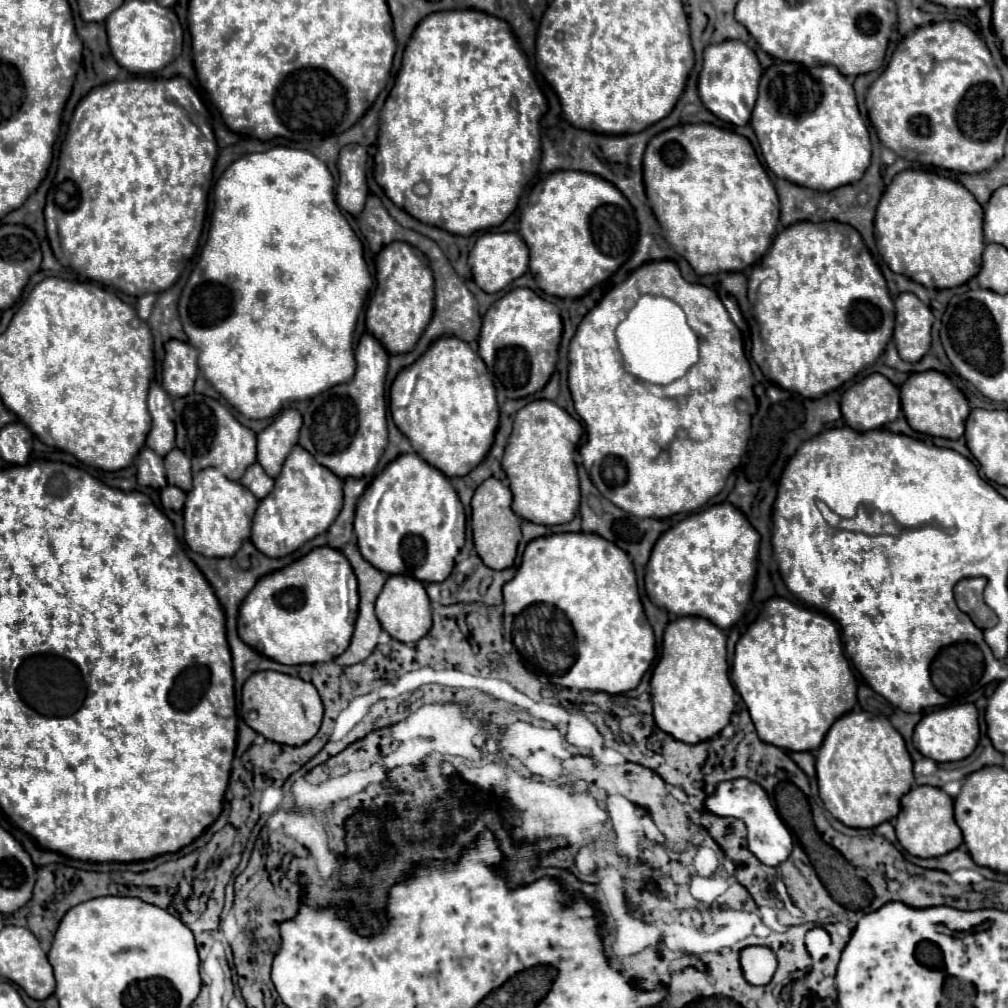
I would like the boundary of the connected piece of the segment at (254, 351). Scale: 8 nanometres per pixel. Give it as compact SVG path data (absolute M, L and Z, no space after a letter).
M276 146L266 152L254 152L238 158L232 162L226 172L220 176L214 188L214 212L212 212L212 222L210 222L210 232L208 240L200 252L200 260L190 274L182 296L178 300L178 314L182 328L188 336L188 342L198 348L198 366L204 372L206 380L218 390L230 406L234 406L242 416L250 420L264 420L276 416L284 404L288 402L298 402L306 398L314 398L322 392L326 392L332 386L350 382L354 376L354 328L358 322L358 314L364 308L364 302L368 298L368 292L372 288L372 276L368 272L368 266L364 262L364 250L362 242L356 236L356 232L350 228L348 220L342 216L338 204L336 204L336 194L334 194L334 178L328 170L328 166L312 156L306 150Z

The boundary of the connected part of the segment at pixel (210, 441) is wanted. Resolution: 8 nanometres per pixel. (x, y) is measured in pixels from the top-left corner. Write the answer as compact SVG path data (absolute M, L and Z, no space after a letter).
M190 394L174 400L176 412L176 446L192 460L194 472L214 466L228 480L240 480L248 466L256 462L256 434L242 426L232 412L218 400L202 394Z

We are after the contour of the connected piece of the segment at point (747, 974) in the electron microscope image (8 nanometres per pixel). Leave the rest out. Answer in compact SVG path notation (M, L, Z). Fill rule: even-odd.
M748 946L740 952L744 978L754 986L764 986L776 972L776 954L766 946Z

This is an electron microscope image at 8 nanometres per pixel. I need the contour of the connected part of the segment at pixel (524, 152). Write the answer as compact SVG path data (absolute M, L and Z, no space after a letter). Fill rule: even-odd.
M472 9L439 11L428 14L418 24L418 28L414 30L412 40L408 42L408 46L404 50L402 68L400 68L400 74L396 78L394 92L390 92L390 96L386 98L386 104L380 112L380 134L378 134L377 139L378 151L374 156L374 180L384 188L386 196L396 206L404 208L410 216L414 216L416 220L420 220L424 224L432 224L432 226L438 226L442 230L448 230L448 232L460 234L460 236L470 236L470 234L480 232L480 230L496 228L515 211L516 204L518 204L523 191L537 180L532 178L537 178L535 166L541 156L540 116L544 112L546 112L544 94L540 92L538 84L534 82L534 76L528 66L527 58L524 58L524 53L517 39L504 20L500 20L496 16L490 16L486 12ZM418 182L424 182L430 188L430 192L426 196L418 196L414 192L414 186Z

